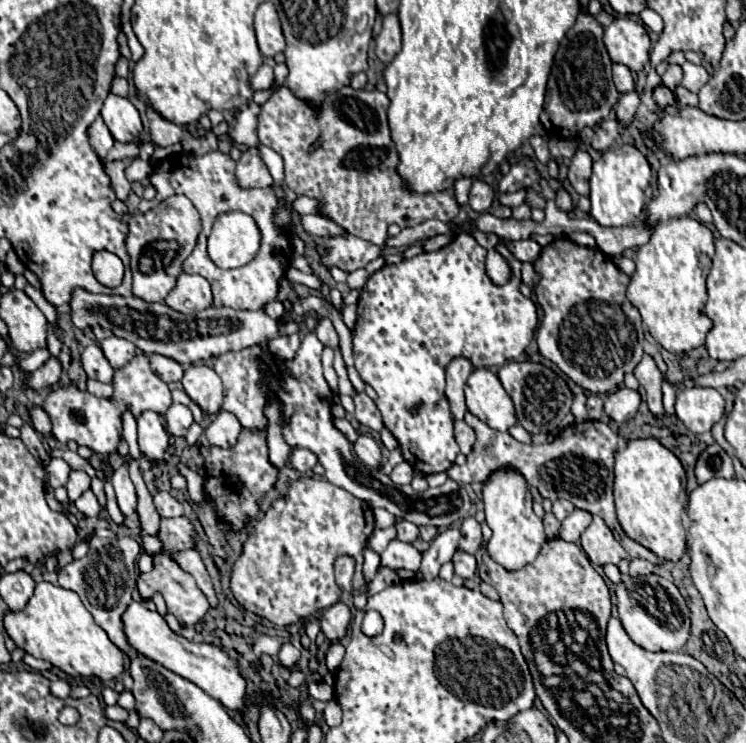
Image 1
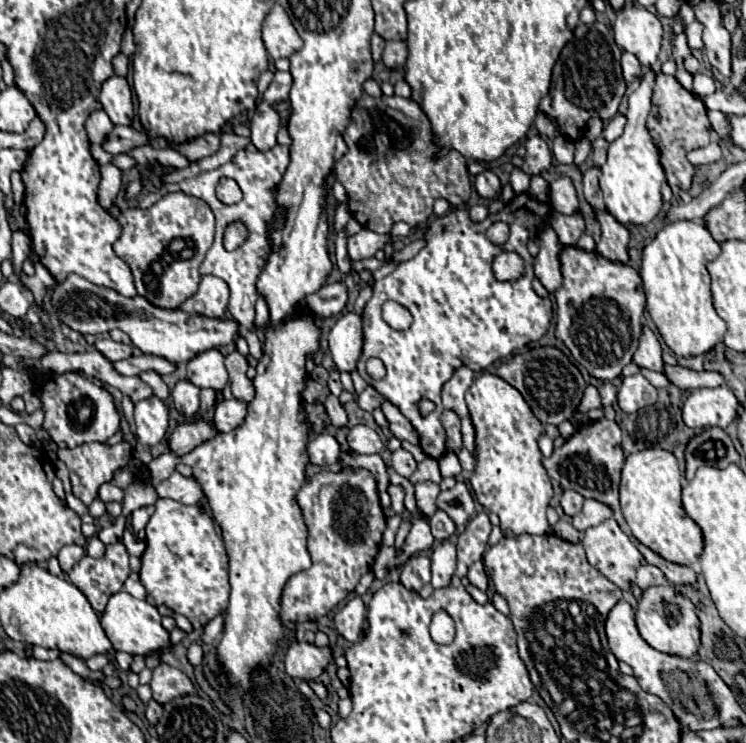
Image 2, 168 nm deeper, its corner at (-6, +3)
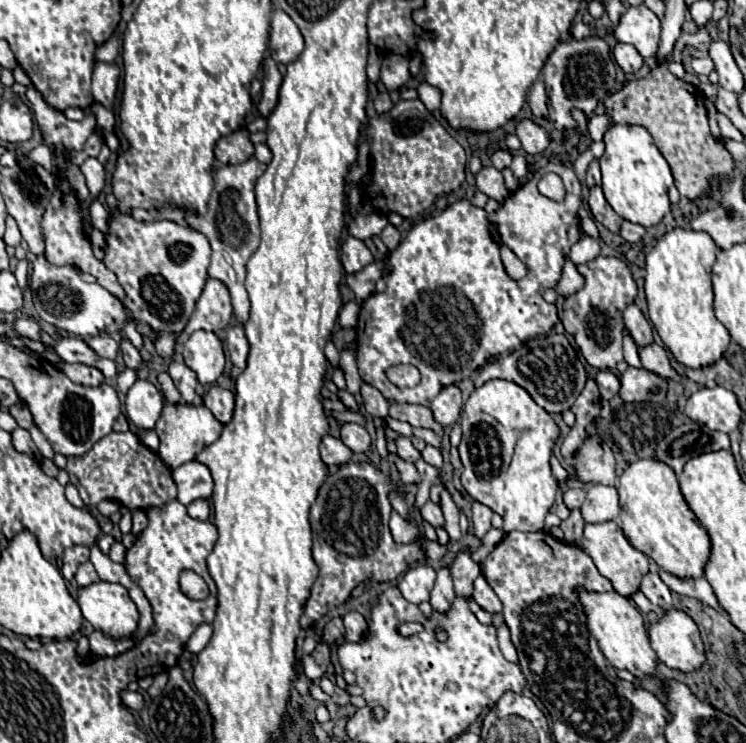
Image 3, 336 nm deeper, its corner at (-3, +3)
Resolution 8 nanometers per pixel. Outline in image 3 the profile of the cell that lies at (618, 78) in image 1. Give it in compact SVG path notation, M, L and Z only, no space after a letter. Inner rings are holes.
M617 42L615 48L613 48L613 56L615 56L615 62L623 68L625 74L637 74L639 68L643 66L643 58L639 56L639 52L633 44Z

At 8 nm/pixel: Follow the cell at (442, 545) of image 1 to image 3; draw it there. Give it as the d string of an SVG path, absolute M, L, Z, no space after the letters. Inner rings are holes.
M443 566L437 570L437 582L435 588L431 590L431 606L435 612L443 614L447 612L447 608L451 608L451 600L455 600L455 592L453 592L453 580L449 570Z

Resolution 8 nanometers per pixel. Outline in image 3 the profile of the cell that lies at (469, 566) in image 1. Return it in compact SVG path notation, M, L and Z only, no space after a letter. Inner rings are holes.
M479 576L479 578L475 580L473 600L475 600L483 610L487 610L489 614L501 614L501 610L503 610L501 600L497 598L497 594L491 590L491 586L487 584L487 580L485 580L483 576Z

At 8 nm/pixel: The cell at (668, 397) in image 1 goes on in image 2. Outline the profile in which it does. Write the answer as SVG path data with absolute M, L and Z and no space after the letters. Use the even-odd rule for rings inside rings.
M640 368L640 374L644 376L644 378L648 378L648 382L652 384L652 386L656 386L656 388L666 388L670 382L666 380L666 376L664 374L660 374L660 372L652 372L652 370L642 370Z

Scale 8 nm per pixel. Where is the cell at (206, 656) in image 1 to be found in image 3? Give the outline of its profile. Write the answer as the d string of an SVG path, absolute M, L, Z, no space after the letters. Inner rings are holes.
M99 580L95 584L89 584L87 588L77 588L77 604L79 604L85 620L95 630L101 630L103 634L107 634L111 638L131 636L135 632L135 628L137 628L139 612L135 608L133 600L129 598L127 590L121 584L111 584L111 582Z

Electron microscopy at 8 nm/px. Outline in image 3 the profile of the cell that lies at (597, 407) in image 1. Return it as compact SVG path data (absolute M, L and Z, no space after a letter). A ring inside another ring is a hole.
M603 370L595 376L597 384L599 384L599 392L601 392L601 398L605 400L611 400L617 392L619 392L619 378L617 374L609 372L609 370Z

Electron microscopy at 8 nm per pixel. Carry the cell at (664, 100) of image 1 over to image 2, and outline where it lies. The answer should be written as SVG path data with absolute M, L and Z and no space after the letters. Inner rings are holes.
M660 74L656 88L654 88L654 100L652 100L652 110L648 114L648 132L656 140L656 144L662 150L662 166L666 170L666 178L670 184L676 184L680 188L690 188L692 184L692 164L686 160L686 154L694 148L706 146L710 138L710 122L706 118L706 106L702 100L684 90L682 84L674 76Z

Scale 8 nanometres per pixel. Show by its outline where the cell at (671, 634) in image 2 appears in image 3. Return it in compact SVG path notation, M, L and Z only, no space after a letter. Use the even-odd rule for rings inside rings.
M671 608L657 624L649 626L651 648L669 668L695 672L705 662L704 644L697 624L681 610Z

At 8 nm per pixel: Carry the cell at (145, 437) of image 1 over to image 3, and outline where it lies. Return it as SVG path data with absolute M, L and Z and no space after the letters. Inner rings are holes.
M139 378L125 396L125 410L137 428L153 428L163 410L161 392L149 380Z

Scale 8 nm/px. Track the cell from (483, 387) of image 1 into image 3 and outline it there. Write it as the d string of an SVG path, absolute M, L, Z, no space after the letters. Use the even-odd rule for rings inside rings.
M489 380L481 388L475 388L469 400L465 402L463 416L459 420L463 438L457 446L461 462L463 462L463 474L461 484L463 488L481 504L489 506L497 514L503 516L505 524L503 530L523 530L523 532L539 532L543 530L543 520L549 512L549 508L555 502L557 494L557 480L551 472L551 456L555 440L559 438L559 426L553 420L553 416L535 404L535 400L529 396L529 392L515 382L507 380Z

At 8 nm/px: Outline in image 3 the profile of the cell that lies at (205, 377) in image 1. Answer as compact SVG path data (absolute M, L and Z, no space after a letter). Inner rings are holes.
M197 330L183 344L183 360L197 374L201 384L213 384L225 368L223 342L213 332Z

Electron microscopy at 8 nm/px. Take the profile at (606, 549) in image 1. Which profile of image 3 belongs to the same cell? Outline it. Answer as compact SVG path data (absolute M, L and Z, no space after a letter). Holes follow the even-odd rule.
M611 520L611 522L601 522L601 524L585 524L585 534L583 534L583 552L589 554L597 566L597 570L611 580L613 588L621 596L631 596L633 592L639 590L641 578L649 572L649 558L635 550L629 540L623 536L621 528Z

